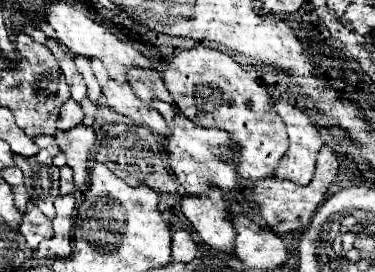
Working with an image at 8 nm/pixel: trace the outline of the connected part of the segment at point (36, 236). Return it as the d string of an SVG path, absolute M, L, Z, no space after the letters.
M28 204L28 210L26 210L26 214L24 214L18 230L26 238L26 248L28 250L38 248L38 244L42 240L54 236L52 222L40 212L38 206L32 206L32 204Z

